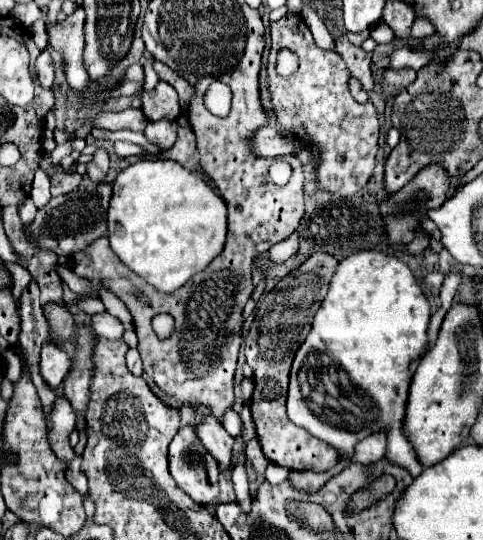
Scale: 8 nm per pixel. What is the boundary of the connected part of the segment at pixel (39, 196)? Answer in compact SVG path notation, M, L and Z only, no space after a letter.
M42 169L36 171L34 189L30 191L30 198L38 209L46 207L48 199L52 199L52 195L50 195L50 179L48 179L48 175Z

